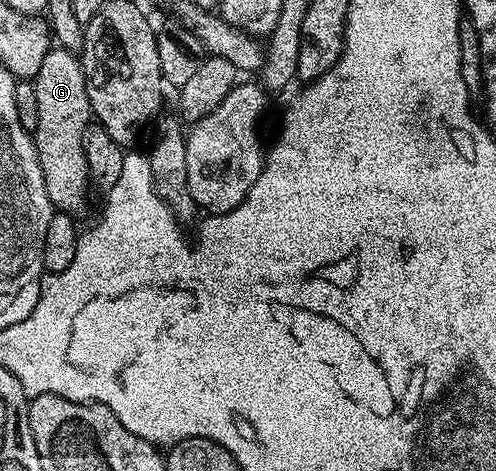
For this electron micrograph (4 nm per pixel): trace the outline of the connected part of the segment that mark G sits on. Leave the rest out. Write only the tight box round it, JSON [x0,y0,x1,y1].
[33,47,93,219]

